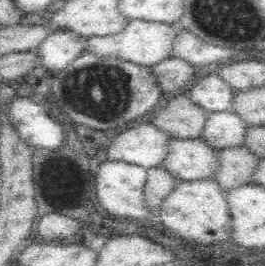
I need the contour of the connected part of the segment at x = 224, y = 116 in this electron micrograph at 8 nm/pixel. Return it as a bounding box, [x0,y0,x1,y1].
[200,110,246,150]

